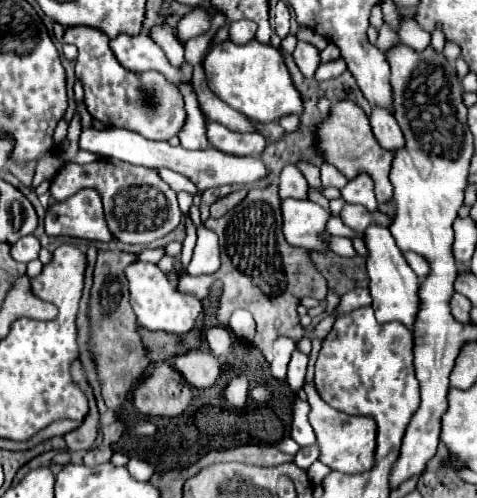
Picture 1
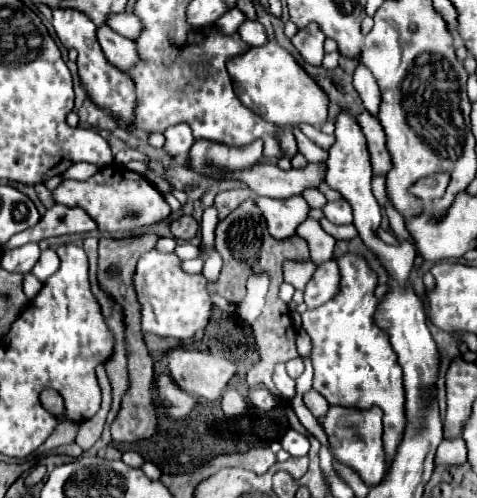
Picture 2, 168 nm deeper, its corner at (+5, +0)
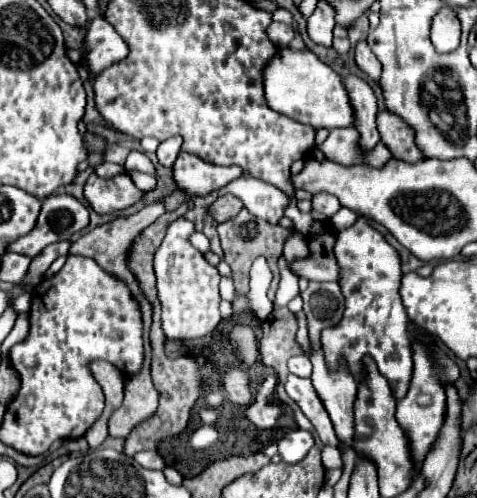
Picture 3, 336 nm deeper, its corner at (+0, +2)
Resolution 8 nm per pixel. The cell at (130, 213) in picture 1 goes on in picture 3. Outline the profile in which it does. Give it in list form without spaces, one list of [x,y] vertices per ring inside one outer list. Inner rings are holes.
[[[91,174],[85,182],[83,194],[97,214],[121,212],[145,198],[145,192],[135,186],[129,174],[117,174],[113,178],[99,178],[97,174]]]

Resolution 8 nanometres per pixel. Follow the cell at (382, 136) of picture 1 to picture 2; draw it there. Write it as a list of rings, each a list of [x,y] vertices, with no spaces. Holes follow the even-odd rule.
[[[358,64],[354,70],[354,88],[358,90],[360,98],[364,100],[366,110],[376,116],[378,104],[380,104],[380,90],[378,90],[378,84],[376,84],[372,72],[364,64]]]

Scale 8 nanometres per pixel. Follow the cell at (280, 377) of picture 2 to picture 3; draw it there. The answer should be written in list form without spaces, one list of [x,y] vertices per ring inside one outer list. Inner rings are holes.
[[[289,374],[287,382],[285,382],[285,390],[287,390],[289,398],[293,398],[297,402],[301,412],[311,420],[311,424],[319,432],[319,438],[323,440],[323,444],[335,446],[337,436],[335,436],[335,430],[333,430],[333,424],[331,424],[331,420],[327,416],[327,410],[323,408],[323,402],[317,396],[311,380]]]

